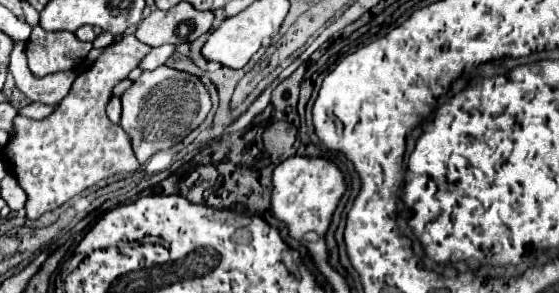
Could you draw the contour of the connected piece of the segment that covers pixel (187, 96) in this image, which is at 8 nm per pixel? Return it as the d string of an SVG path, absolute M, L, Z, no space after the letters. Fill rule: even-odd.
M159 66L153 72L143 72L143 76L121 96L121 104L121 126L131 138L137 160L145 164L155 152L169 150L179 144L207 118L211 96L201 78L169 66Z

